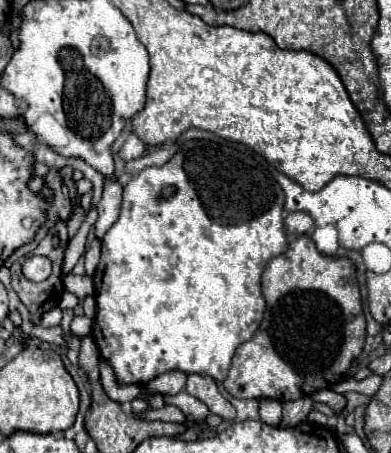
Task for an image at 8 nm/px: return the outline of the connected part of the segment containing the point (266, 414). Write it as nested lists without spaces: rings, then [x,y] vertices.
[[[260,400],[260,420],[278,426],[278,400]]]

